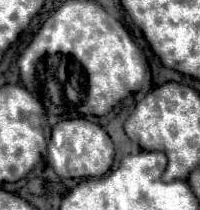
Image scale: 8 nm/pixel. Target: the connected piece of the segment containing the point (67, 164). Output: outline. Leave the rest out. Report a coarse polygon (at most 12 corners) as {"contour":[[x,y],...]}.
{"contour":[[62,120],[48,164],[60,178],[104,176],[114,146],[100,124]]}

